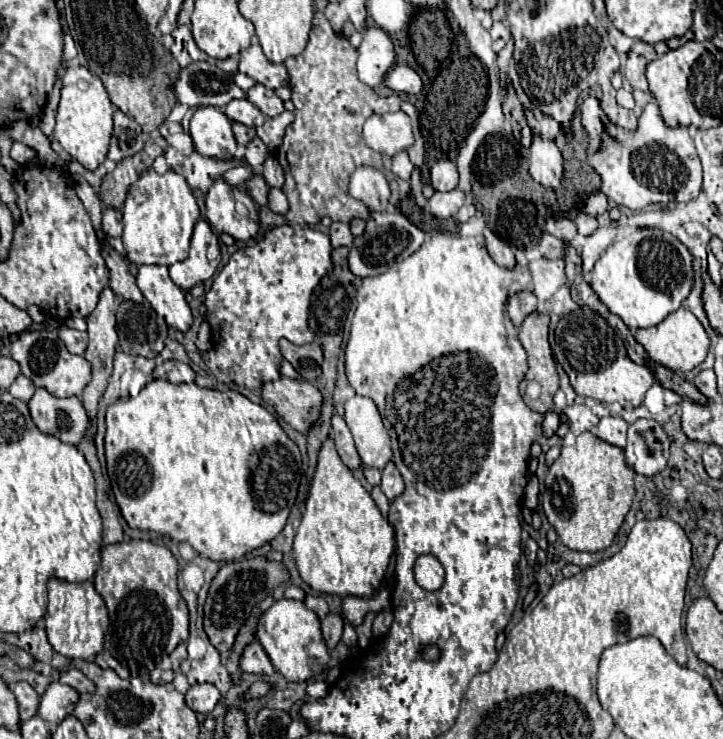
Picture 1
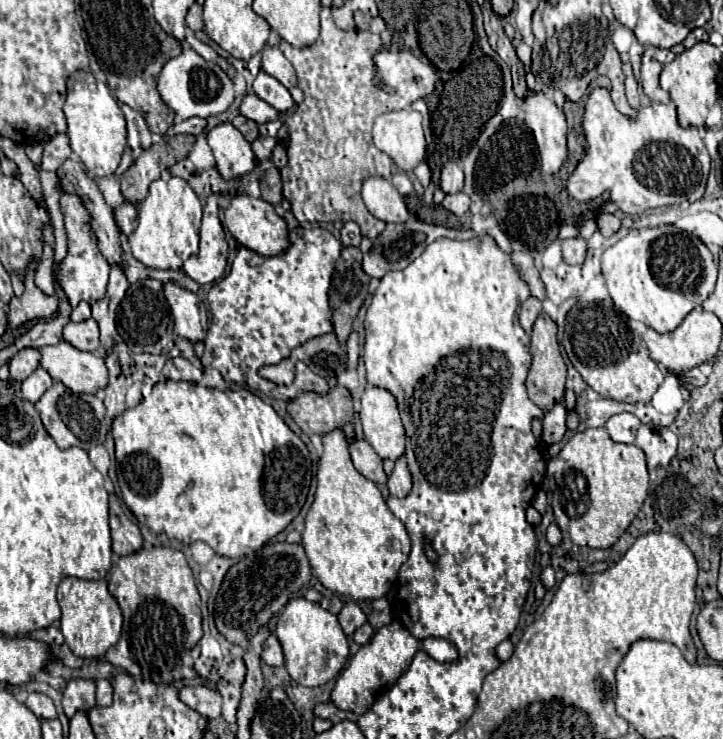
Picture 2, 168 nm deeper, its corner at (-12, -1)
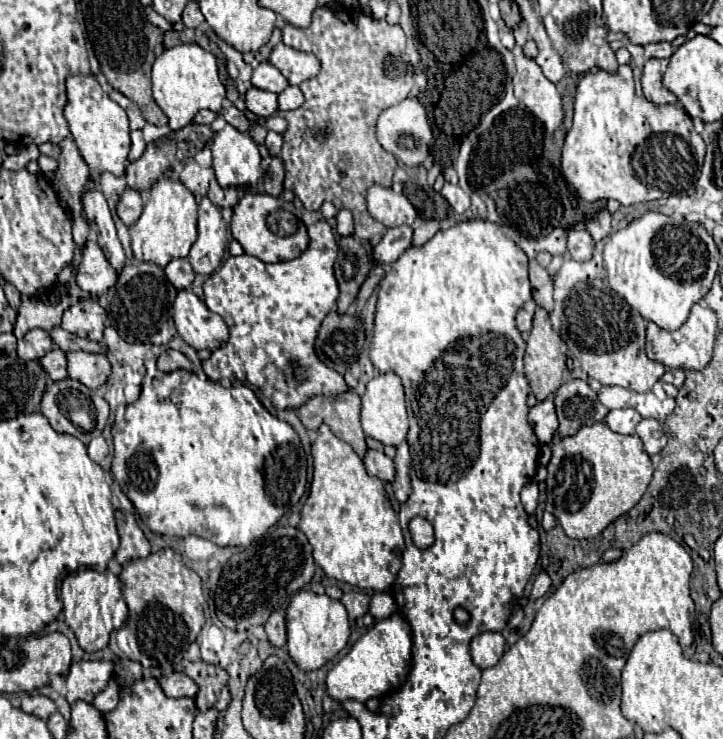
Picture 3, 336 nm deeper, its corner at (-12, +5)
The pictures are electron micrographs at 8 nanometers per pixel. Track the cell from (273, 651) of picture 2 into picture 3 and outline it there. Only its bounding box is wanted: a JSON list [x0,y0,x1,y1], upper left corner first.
[264,610,286,646]

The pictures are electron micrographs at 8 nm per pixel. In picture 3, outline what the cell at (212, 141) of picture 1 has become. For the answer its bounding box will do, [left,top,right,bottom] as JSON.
[210,124,264,188]

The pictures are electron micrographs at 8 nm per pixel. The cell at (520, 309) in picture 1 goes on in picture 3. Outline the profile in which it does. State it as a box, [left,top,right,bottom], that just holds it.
[516,300,536,336]

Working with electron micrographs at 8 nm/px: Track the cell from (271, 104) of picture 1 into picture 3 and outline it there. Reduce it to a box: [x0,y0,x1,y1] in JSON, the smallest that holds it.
[252,62,288,94]

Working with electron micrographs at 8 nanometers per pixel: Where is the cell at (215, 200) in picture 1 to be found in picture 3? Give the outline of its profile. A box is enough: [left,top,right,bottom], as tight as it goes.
[230,194,310,262]

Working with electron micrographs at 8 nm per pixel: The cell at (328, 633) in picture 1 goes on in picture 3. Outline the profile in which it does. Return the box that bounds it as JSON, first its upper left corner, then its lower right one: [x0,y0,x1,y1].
[342,590,372,620]

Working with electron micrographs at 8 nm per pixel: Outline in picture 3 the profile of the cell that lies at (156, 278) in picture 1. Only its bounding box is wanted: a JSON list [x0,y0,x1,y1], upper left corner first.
[174,292,228,350]

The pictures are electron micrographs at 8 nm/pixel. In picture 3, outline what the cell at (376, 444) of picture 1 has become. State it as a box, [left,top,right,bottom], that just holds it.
[362,372,408,446]

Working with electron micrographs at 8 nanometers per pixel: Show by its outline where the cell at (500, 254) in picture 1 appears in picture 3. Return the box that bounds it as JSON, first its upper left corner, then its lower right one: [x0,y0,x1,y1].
[530,260,554,312]

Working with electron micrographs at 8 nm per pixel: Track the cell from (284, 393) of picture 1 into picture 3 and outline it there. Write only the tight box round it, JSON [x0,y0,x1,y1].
[298,390,368,458]

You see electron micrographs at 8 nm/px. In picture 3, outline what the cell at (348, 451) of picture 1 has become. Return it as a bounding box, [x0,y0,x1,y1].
[364,450,396,482]

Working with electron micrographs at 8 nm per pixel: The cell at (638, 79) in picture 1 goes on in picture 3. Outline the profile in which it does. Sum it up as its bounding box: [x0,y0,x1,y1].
[642,58,678,104]

